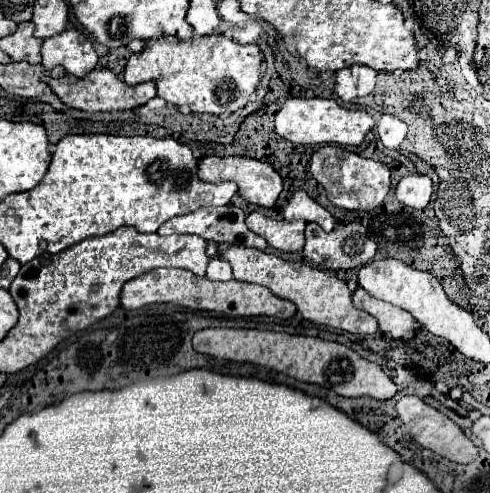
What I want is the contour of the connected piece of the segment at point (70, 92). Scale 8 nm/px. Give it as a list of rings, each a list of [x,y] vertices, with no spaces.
[[[95,67],[85,77],[63,75],[59,79],[45,77],[45,81],[53,89],[53,93],[65,105],[75,107],[75,109],[81,109],[81,111],[89,111],[89,113],[95,113],[95,111],[125,111],[125,109],[133,109],[133,107],[139,107],[139,105],[147,103],[151,97],[157,95],[157,85],[153,81],[145,81],[145,83],[139,83],[139,85],[127,85],[125,81],[121,81],[107,67]]]

